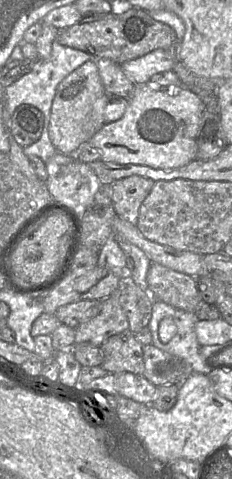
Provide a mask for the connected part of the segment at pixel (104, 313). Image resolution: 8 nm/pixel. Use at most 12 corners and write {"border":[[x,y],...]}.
{"border":[[114,296],[101,311],[75,328],[75,344],[100,347],[129,330]]}

